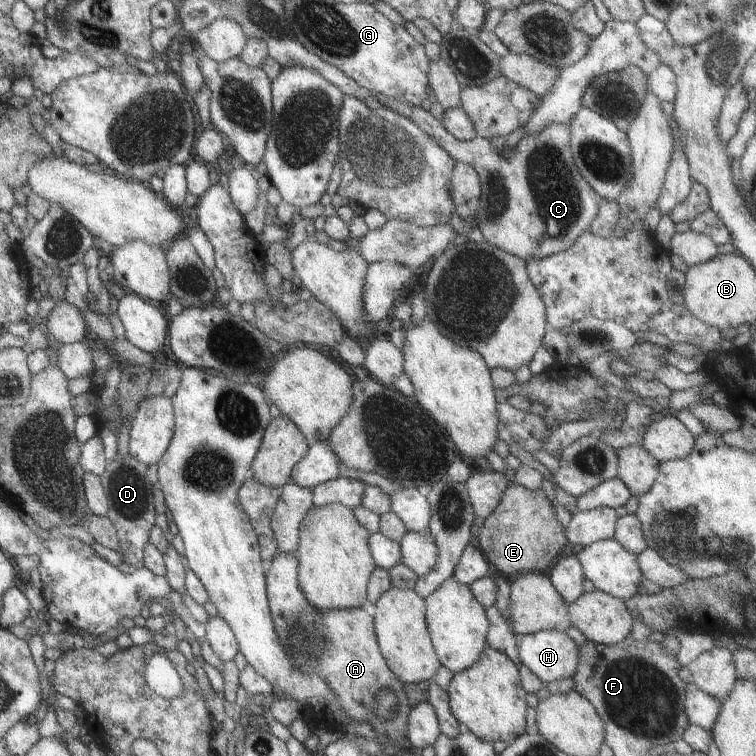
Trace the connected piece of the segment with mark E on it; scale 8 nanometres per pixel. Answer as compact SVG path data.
M509 483L497 507L483 519L477 536L472 538L474 545L483 554L493 571L511 576L524 573L544 573L561 552L568 541L564 530L557 521L551 502L542 490L527 490Z

